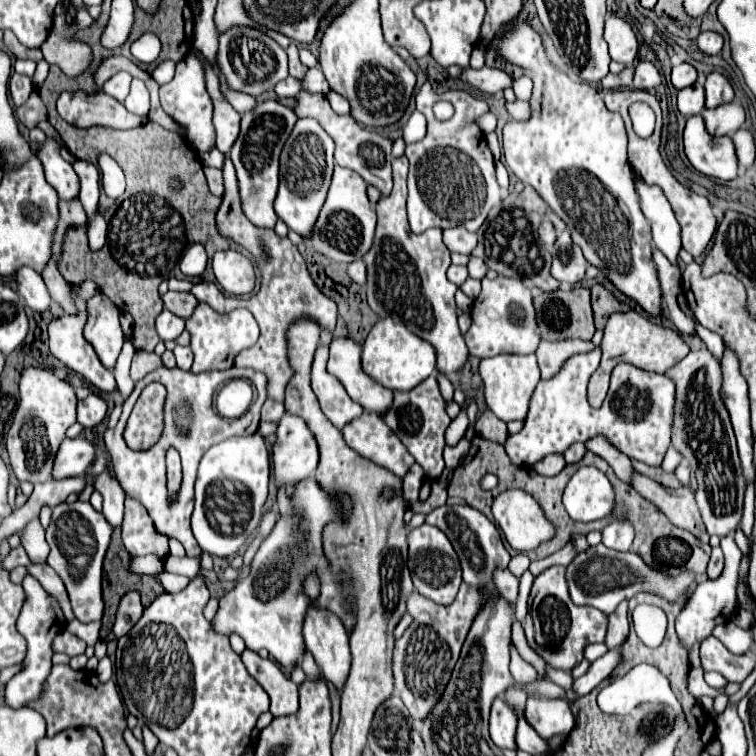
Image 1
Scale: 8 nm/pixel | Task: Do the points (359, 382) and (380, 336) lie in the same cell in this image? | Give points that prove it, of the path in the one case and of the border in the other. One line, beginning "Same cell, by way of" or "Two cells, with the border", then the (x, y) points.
Two cells, with the border (362, 346), (361, 365), (363, 371), (378, 384), (394, 392)

